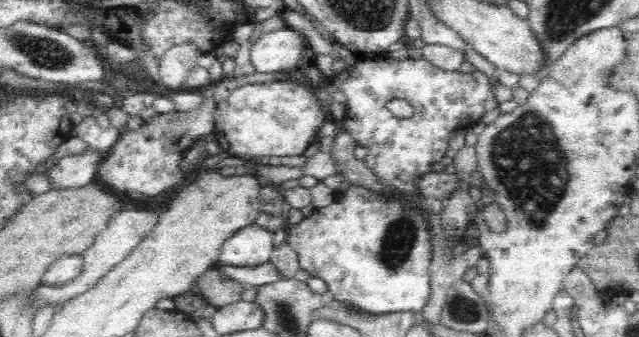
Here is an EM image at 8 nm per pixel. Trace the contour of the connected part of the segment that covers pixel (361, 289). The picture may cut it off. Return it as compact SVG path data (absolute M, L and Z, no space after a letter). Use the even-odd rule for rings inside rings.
M385 56L357 60L348 66L347 72L345 79L337 79L337 73L330 82L343 81L338 88L347 97L343 125L355 141L355 146L367 148L365 164L383 183L383 188L375 192L366 186L350 184L337 192L336 199L329 206L307 211L301 222L286 226L286 243L295 251L299 268L312 276L317 275L328 286L327 296L346 300L348 304L372 314L415 312L430 299L429 272L435 238L435 228L430 224L437 215L422 210L420 202L425 196L420 192L418 180L424 174L433 172L433 164L445 158L450 138L457 129L477 124L487 112L499 108L500 103L495 97L495 84L499 84L499 79L492 80L482 70L474 69L469 73L441 70L412 58L389 60ZM391 100L405 100L413 107L413 114L409 118L393 116L386 107Z

